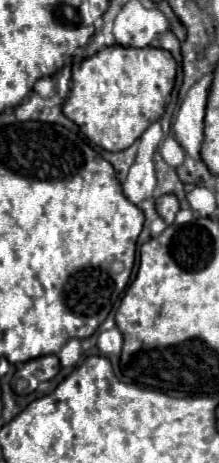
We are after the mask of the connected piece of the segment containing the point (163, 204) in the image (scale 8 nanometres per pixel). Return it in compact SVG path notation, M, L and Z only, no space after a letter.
M164 194L156 200L156 212L160 214L160 218L166 224L174 224L178 210L180 210L180 204L178 204L178 198L174 194Z

